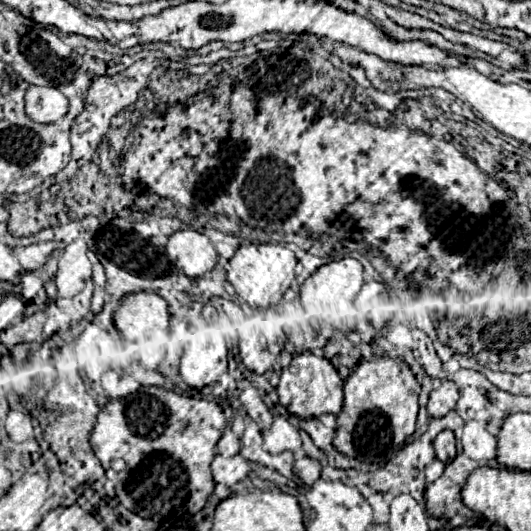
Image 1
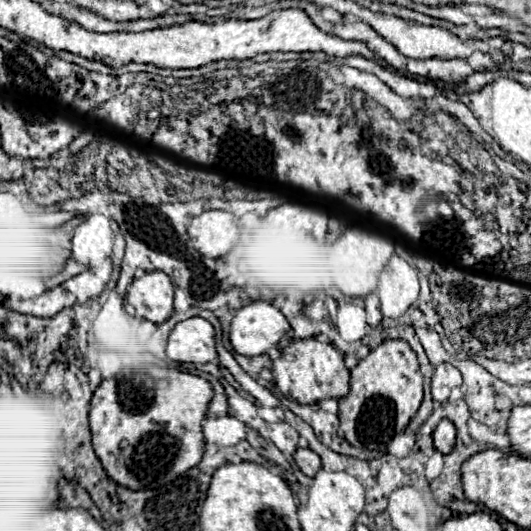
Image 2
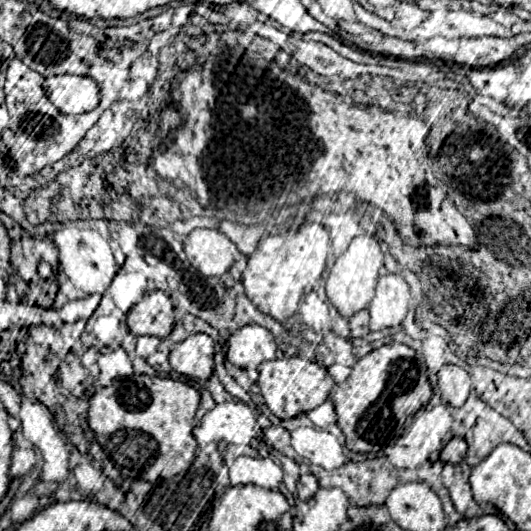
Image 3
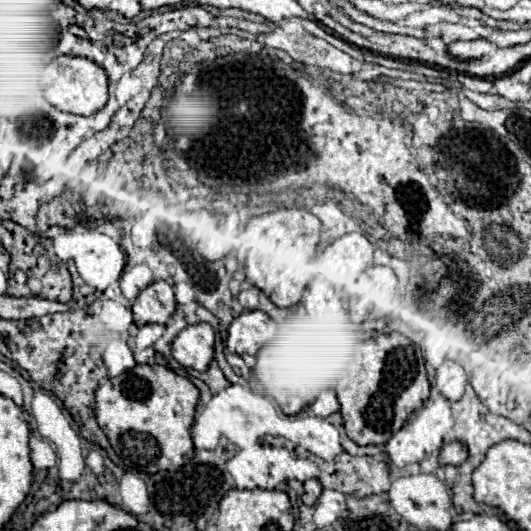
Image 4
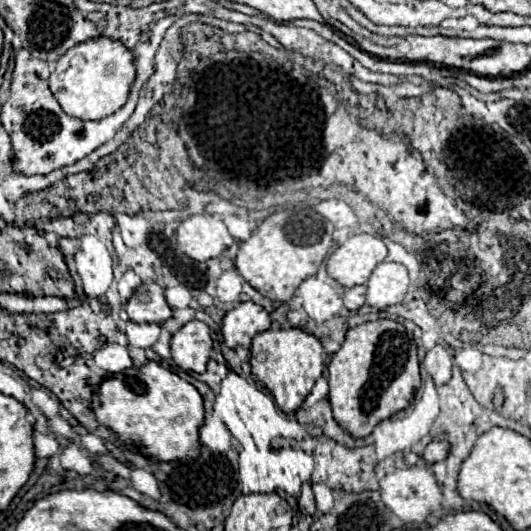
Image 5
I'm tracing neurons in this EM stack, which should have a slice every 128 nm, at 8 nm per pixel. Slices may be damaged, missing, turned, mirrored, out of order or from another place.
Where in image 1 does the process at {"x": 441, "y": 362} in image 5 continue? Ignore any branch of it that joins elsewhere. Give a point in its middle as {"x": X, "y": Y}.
{"x": 442, "y": 401}

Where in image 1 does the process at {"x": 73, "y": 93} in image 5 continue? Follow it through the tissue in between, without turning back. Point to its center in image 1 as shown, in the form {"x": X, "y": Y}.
{"x": 44, "y": 103}

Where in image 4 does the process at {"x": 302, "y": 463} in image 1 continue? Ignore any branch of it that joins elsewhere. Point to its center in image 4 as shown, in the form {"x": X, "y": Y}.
{"x": 313, "y": 490}

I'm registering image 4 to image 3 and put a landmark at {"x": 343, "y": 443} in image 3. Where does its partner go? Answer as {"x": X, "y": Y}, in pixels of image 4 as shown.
{"x": 344, "y": 441}

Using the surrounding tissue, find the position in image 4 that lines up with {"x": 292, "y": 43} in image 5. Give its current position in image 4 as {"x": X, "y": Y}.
{"x": 275, "y": 40}

